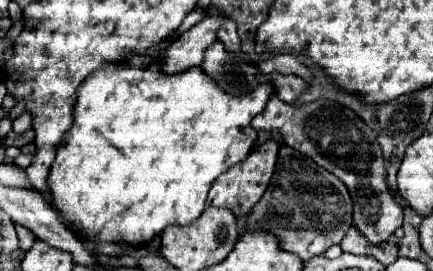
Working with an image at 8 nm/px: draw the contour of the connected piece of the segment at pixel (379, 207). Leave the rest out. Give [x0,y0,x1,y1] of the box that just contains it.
[251,93,403,243]

